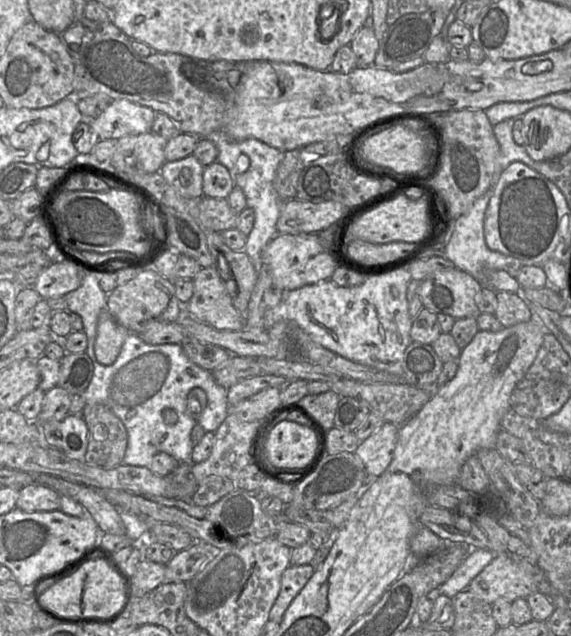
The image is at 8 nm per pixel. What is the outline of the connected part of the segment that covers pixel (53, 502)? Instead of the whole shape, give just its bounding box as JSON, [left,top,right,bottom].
[16,485,61,513]

